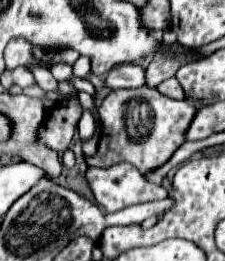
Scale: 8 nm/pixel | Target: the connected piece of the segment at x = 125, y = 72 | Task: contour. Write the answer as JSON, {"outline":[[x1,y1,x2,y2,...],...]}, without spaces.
{"outline":[[123,64,107,74,109,88,137,88,145,84,145,68,139,64]]}

